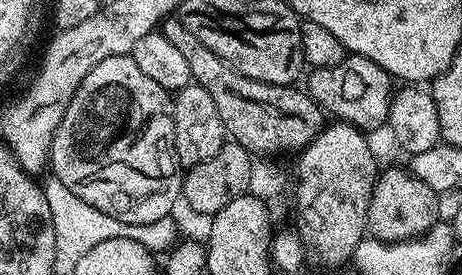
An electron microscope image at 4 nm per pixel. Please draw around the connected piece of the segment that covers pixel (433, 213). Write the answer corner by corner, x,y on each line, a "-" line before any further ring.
393,167
390,171
382,170
377,176
377,184
373,187
373,196
367,209
367,231
370,236
384,243
402,243
408,239
418,239
420,235
426,235
435,224
439,222
437,215
437,199
439,192
425,185
408,170

